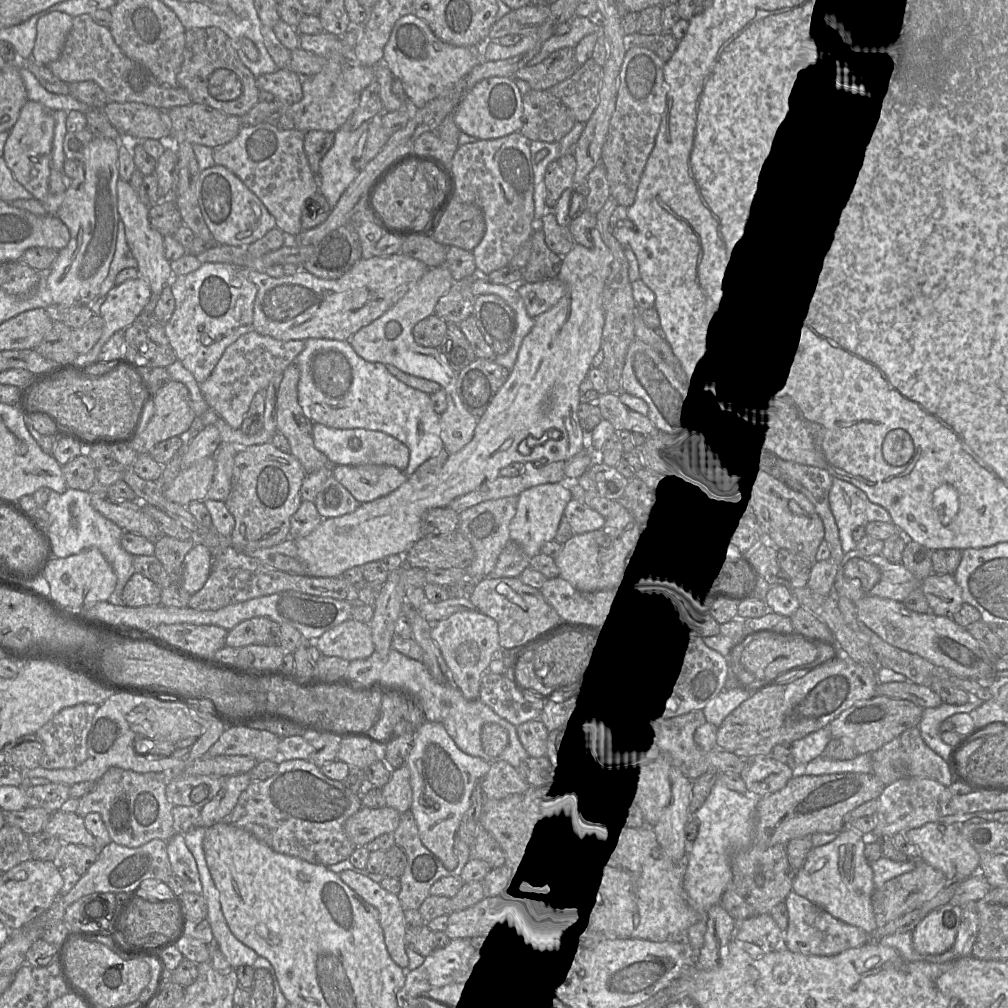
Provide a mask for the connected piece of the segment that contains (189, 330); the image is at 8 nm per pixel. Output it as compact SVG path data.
M206 262L196 271L173 277L170 288L175 299L175 308L170 320L164 324L165 334L177 360L200 384L210 376L225 349L243 334L253 331L253 307L257 287L243 275L242 268L226 263Z

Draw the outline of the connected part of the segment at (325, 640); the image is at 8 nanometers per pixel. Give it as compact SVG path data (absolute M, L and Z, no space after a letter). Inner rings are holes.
M353 619L325 632L313 643L322 656L338 657L348 662L366 659L374 652L370 625Z

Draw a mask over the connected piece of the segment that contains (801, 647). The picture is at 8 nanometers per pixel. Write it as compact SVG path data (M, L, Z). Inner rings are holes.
M762 635L754 637L743 650L741 663L746 671L761 681L752 683L758 686L796 666L815 661L817 656L818 650L810 643Z

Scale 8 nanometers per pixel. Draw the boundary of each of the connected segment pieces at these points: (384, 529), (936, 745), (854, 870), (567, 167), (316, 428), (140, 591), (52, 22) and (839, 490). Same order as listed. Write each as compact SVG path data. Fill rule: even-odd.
M594 230L592 248L586 248L583 245L576 244L575 247L562 259L563 259L562 268L557 278L566 284L568 288L568 292L555 306L553 306L548 311L534 318L534 326L531 329L531 331L526 335L526 337L523 339L516 362L510 371L508 379L506 380L504 385L500 388L500 390L497 392L497 394L493 397L492 401L490 402L484 414L478 419L478 423L475 428L475 432L472 440L457 453L449 455L445 464L438 471L435 471L434 473L430 473L426 476L417 475L415 471L413 474L407 477L407 480L400 487L398 487L396 490L389 493L388 495L368 503L360 504L360 506L350 514L346 514L336 518L323 519L321 523L309 535L295 540L294 542L297 547L298 554L307 564L308 575L310 577L337 578L340 577L344 571L351 569L353 567L360 567L369 562L379 562L382 558L389 555L403 556L411 545L413 545L416 541L422 538L422 534L420 531L420 522L423 514L429 509L445 508L449 505L449 503L453 499L476 490L484 482L494 481L496 478L500 476L499 475L500 470L511 463L522 462L522 463L535 463L536 465L543 465L549 462L567 461L568 459L570 459L571 457L573 457L575 454L577 454L583 448L586 447L586 440L588 439L588 436L583 431L579 423L579 417L578 417L578 407L579 404L581 403L579 389L582 381L588 376L588 372L592 368L592 361L595 355L601 349L602 332L605 323L605 315L603 309L603 291L606 285L606 281L611 272L613 254L608 248L608 246L605 244L605 242L603 241L600 232L598 230ZM545 434L549 435L547 436L547 439L543 443L533 447L530 450L530 453L522 454L519 451L518 448L519 444L527 437L533 436L536 439L540 439Z
M970 695L970 700L963 705L942 703L937 707L923 709L922 718L917 727L926 745L947 762L954 745L950 746L941 739L941 723L954 714L970 713L982 702L978 697Z
M846 827L834 841L813 847L803 867L795 873L792 890L836 919L873 934L878 926L871 902L873 871L864 856L866 842L866 836Z
M565 153L547 166L545 184L546 204L549 208L554 209L563 192L573 187L576 167L573 153Z
M318 423L313 424L312 431L314 446L328 458L331 466L390 465L401 471L407 468L408 447L384 432L360 428L335 429Z
M134 573L121 593L126 607L155 606L161 604L161 588L139 573Z
M54 11L37 22L37 34L32 50L32 59L40 65L49 65L57 60L63 50L66 38L72 28L73 17Z
M833 477L828 498L844 554L856 550L857 542L852 537L855 528L873 521L892 522L886 509L872 503L861 489L844 480Z

